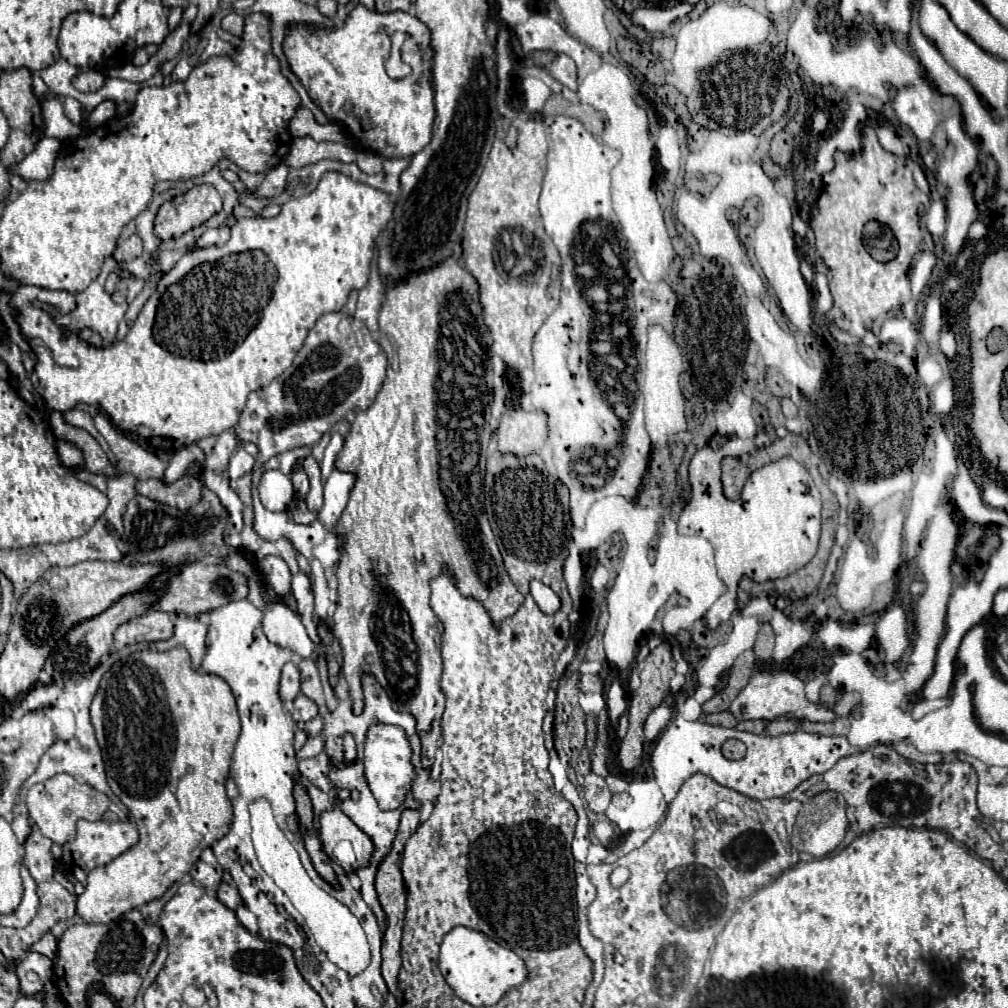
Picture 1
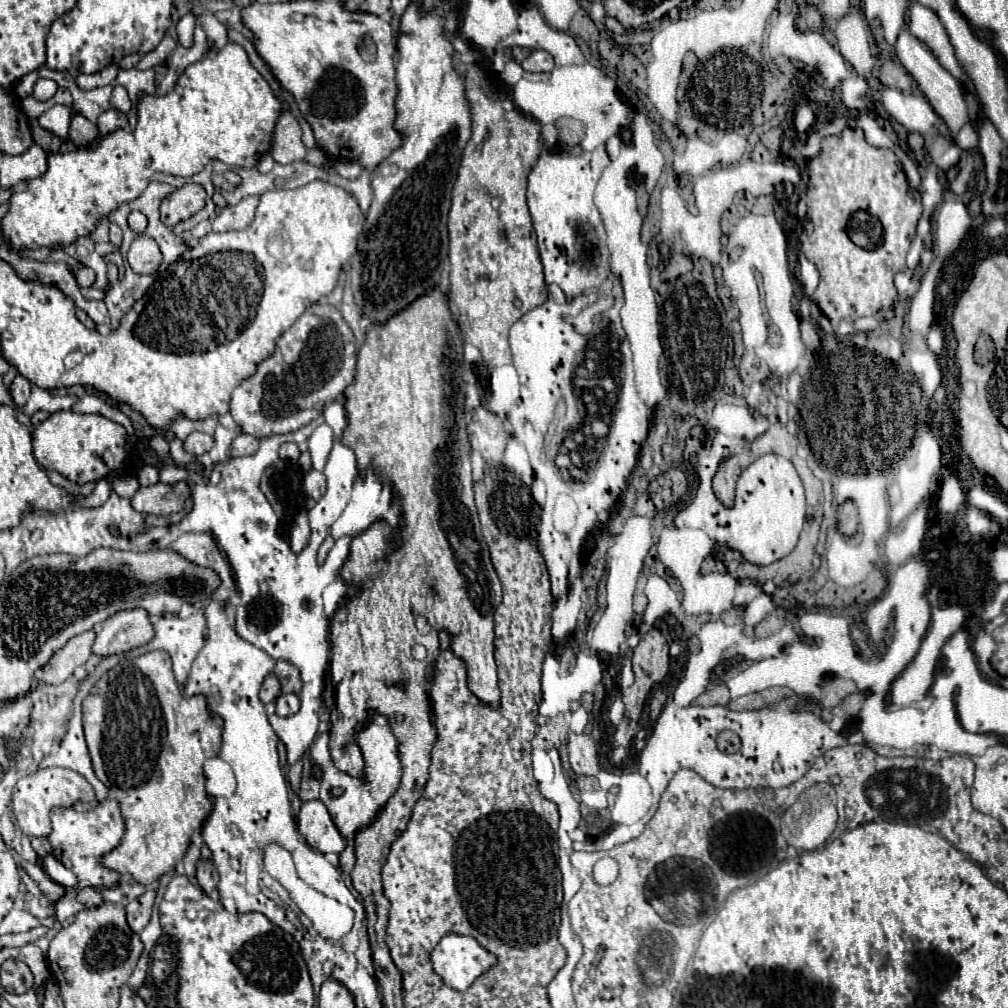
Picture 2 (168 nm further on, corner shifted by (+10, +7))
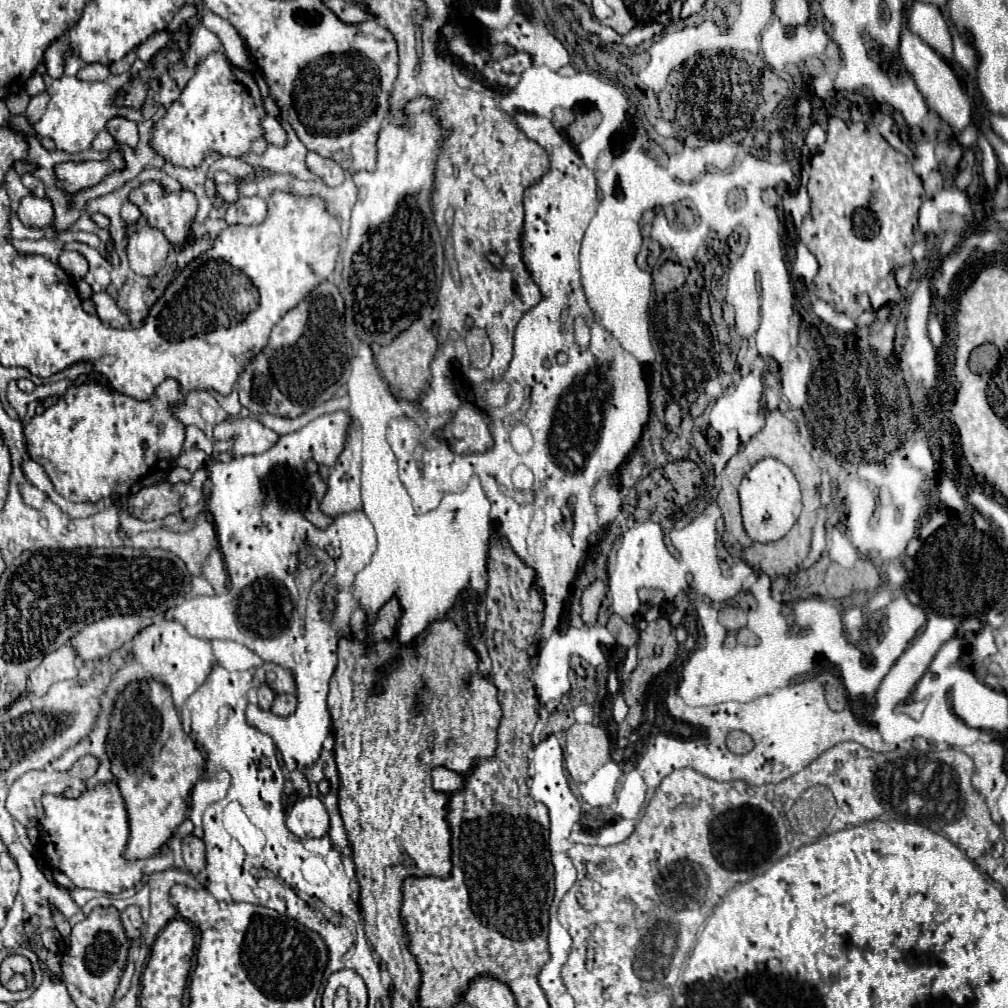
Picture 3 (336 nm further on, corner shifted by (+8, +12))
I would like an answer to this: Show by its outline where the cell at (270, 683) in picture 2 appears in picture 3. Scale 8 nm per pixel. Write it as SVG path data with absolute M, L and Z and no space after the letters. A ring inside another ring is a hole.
M264 684L264 686L260 686L258 688L258 706L262 708L262 710L270 710L270 706L272 706L272 702L274 702L274 690L268 686L268 684Z

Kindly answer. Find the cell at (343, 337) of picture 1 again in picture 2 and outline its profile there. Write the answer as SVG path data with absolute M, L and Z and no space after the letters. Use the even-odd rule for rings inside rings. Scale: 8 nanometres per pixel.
M326 301L314 303L278 339L274 355L264 359L258 371L234 389L230 415L242 433L256 439L306 427L354 383L356 349L360 346L357 342L354 345L354 335L334 305Z

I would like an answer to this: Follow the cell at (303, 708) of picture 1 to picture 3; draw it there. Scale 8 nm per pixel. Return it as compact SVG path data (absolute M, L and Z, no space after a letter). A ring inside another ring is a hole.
M278 694L270 710L276 716L290 716L296 710L296 696L294 694Z

